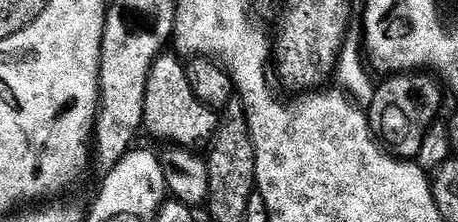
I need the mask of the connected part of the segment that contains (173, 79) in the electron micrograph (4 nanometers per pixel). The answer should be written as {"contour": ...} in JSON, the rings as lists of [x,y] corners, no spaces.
{"contour":[[[163,53],[152,65],[152,73],[148,77],[146,90],[145,116],[143,126],[154,137],[166,139],[168,143],[176,144],[181,148],[200,151],[207,148],[215,138],[217,124],[212,124],[216,115],[198,99],[193,92],[187,75],[187,64],[177,54]]]}

